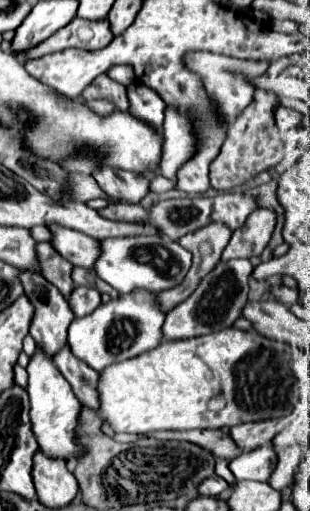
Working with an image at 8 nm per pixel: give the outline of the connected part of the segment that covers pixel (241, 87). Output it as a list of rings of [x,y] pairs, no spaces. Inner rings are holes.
[[[190,52],[186,56],[186,64],[202,78],[206,92],[216,100],[218,114],[226,122],[232,122],[250,104],[254,94],[252,80],[256,76],[262,76],[264,70],[268,68],[268,62],[246,62],[246,60],[236,60],[236,58],[226,58],[222,54],[206,54],[206,52]]]

